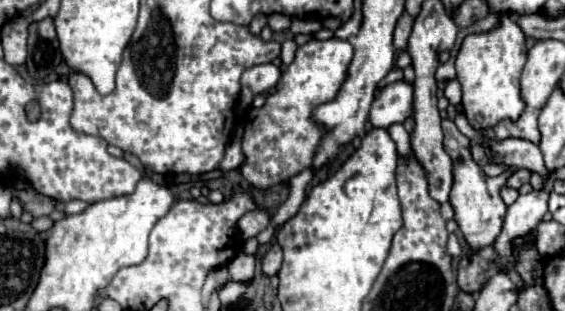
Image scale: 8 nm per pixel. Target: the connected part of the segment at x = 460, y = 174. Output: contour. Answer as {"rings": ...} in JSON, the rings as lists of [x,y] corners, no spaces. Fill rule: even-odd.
{"rings":[[[449,119],[443,121],[443,135],[445,135],[443,147],[445,147],[445,151],[451,155],[451,159],[455,163],[455,183],[453,183],[453,191],[451,191],[451,205],[455,209],[455,221],[457,221],[459,231],[463,233],[467,245],[473,251],[479,251],[479,249],[483,249],[487,245],[493,245],[497,235],[501,233],[507,205],[499,197],[499,189],[507,183],[507,179],[511,177],[511,173],[515,169],[509,167],[497,177],[487,177],[481,171],[481,167],[477,163],[473,163],[471,151],[469,151],[469,147],[471,147],[469,139],[455,127],[453,121],[449,121]]]}

